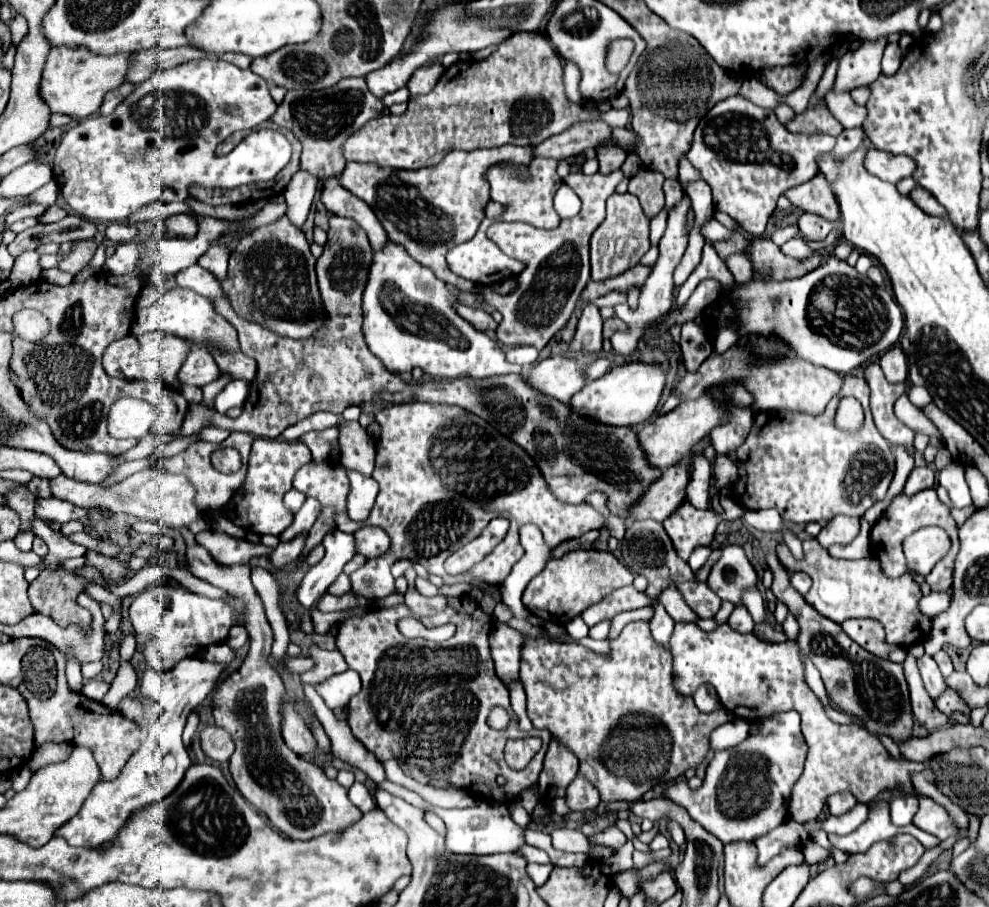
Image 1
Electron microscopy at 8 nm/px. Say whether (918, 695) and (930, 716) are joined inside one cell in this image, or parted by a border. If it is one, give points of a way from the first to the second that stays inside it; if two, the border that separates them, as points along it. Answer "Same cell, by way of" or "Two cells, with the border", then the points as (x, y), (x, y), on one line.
Same cell, by way of (924, 706)

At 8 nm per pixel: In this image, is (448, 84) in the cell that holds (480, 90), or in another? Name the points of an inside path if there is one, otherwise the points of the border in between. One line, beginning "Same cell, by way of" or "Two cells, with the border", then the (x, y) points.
Same cell, by way of (464, 93)

